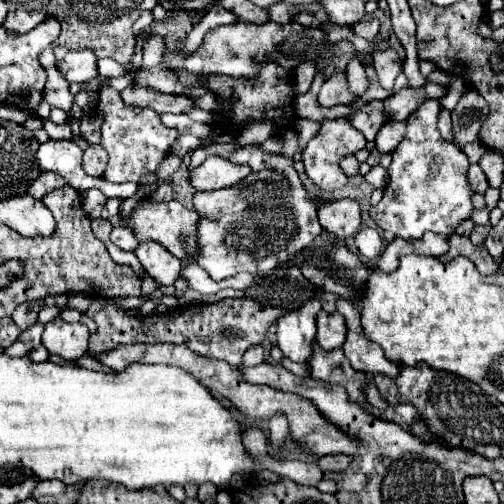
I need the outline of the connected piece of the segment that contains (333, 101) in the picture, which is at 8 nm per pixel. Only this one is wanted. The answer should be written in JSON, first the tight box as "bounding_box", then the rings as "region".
{"bounding_box":[318,72,360,106],"region":[[[334,72],[322,84],[320,94],[318,94],[318,102],[320,102],[320,106],[336,106],[336,104],[342,104],[342,102],[348,102],[348,100],[356,102],[360,98],[348,90],[346,74],[344,72]]]}

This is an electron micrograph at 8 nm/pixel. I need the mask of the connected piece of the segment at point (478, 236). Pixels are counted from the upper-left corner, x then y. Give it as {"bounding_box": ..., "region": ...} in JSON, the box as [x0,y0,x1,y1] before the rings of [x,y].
{"bounding_box":[470,224,492,244],"region":[[[476,224],[476,226],[472,228],[472,232],[470,232],[470,242],[472,242],[472,244],[482,244],[482,242],[486,240],[490,228],[492,228],[490,224],[484,224],[484,226],[478,226],[478,224]]]}

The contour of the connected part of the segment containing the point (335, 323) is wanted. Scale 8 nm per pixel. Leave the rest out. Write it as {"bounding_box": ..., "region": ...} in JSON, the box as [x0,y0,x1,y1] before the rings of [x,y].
{"bounding_box":[316,310,346,350],"region":[[[324,310],[318,314],[318,336],[316,342],[324,350],[338,348],[346,342],[346,320],[340,312],[326,314]]]}

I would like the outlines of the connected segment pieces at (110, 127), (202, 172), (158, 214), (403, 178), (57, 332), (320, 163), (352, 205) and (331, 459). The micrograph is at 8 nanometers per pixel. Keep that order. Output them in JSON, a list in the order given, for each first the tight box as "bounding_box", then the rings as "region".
[{"bounding_box":[102,94,178,184],"region":[[[116,94],[116,104],[106,108],[104,112],[106,112],[106,116],[104,116],[104,124],[102,124],[102,146],[108,150],[109,160],[102,178],[108,182],[142,184],[140,178],[152,174],[156,170],[156,166],[166,158],[178,132],[166,128],[160,122],[158,112],[148,110],[148,108],[126,106],[118,98],[118,94]]]},{"bounding_box":[186,156,252,190],"region":[[[208,156],[198,168],[190,170],[186,180],[194,190],[218,190],[236,184],[252,170],[244,164],[234,164],[222,156]]]},{"bounding_box":[130,200,200,262],"region":[[[176,200],[166,202],[166,204],[150,204],[150,202],[146,202],[146,204],[138,206],[138,208],[134,208],[132,218],[130,218],[130,228],[136,230],[136,238],[140,242],[144,242],[144,240],[160,242],[172,256],[176,256],[178,260],[184,262],[190,256],[198,254],[198,246],[196,246],[198,218],[200,218],[198,212],[184,208]]]},{"bounding_box":[370,100,472,240],"region":[[[426,100],[410,118],[404,140],[392,152],[392,164],[388,168],[388,184],[384,198],[378,206],[370,208],[370,218],[378,228],[390,230],[404,240],[422,238],[424,232],[432,230],[442,236],[450,236],[452,230],[472,214],[472,190],[466,182],[468,158],[466,154],[444,142],[436,120],[440,112],[438,100]]]},{"bounding_box":[42,318,90,360],"region":[[[54,318],[46,324],[42,334],[42,344],[50,354],[56,354],[64,360],[74,360],[86,354],[90,332],[84,324],[68,324],[60,318]]]},{"bounding_box":[302,118,366,192],"region":[[[338,118],[338,120],[322,120],[320,122],[320,130],[318,134],[306,144],[304,152],[302,152],[302,162],[304,162],[304,170],[308,174],[308,178],[322,190],[334,192],[346,186],[348,176],[342,172],[340,168],[340,160],[344,156],[352,156],[358,150],[362,150],[366,146],[366,138],[362,132],[358,132],[348,118]]]},{"bounding_box":[318,198,360,240],"region":[[[350,198],[324,202],[318,208],[318,218],[324,230],[344,240],[348,236],[354,236],[360,226],[360,206],[356,200]]]},{"bounding_box":[320,454,354,472],"region":[[[346,454],[322,456],[322,458],[320,458],[320,468],[322,468],[324,472],[340,472],[340,470],[346,470],[352,460],[354,460],[354,458],[352,458],[352,456],[346,456]]]}]

